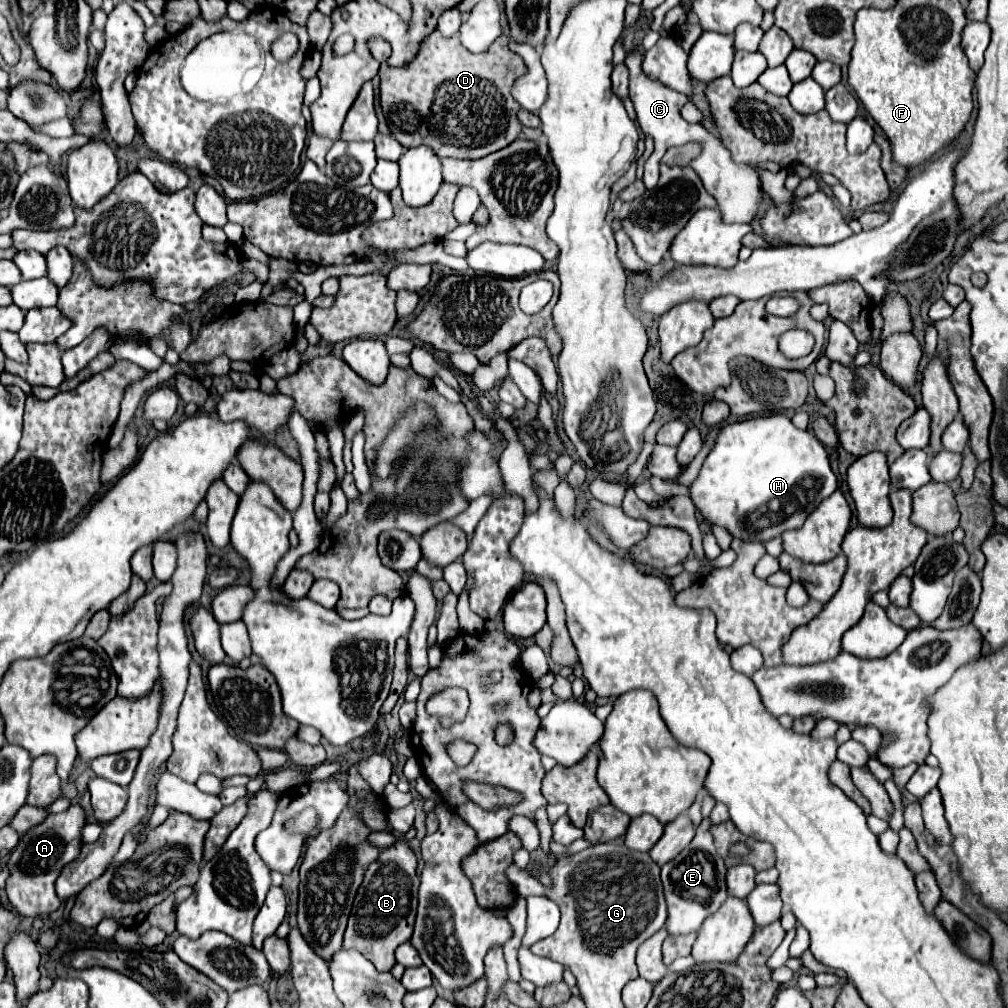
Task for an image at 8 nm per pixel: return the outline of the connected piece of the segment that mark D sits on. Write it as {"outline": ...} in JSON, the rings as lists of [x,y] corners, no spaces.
{"outline":[[[437,30],[421,42],[421,50],[417,52],[417,58],[413,62],[391,68],[387,64],[381,64],[379,76],[381,76],[381,108],[385,114],[385,120],[389,124],[389,130],[397,142],[401,142],[405,148],[415,146],[429,146],[433,152],[443,158],[483,158],[491,152],[497,152],[505,146],[509,146],[515,138],[519,138],[523,126],[517,120],[519,104],[511,96],[513,82],[525,74],[525,62],[519,54],[511,52],[507,48],[507,36],[501,34],[487,52],[473,54],[467,48],[463,48],[457,40],[457,36],[443,38]]]}

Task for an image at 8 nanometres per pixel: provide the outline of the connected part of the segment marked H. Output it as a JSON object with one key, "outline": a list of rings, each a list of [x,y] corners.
{"outline":[[[777,413],[751,417],[743,422],[723,426],[715,448],[705,458],[699,476],[691,484],[691,500],[705,520],[727,528],[733,538],[767,542],[787,530],[799,528],[805,518],[837,490],[837,478],[829,464],[829,454],[815,434],[793,426],[791,418]]]}

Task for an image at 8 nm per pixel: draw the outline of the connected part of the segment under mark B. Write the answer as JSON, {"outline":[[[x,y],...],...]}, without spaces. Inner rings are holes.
{"outline":[[[395,842],[385,848],[379,858],[365,872],[365,880],[357,890],[349,924],[345,930],[345,948],[355,948],[365,954],[377,970],[391,970],[395,966],[395,950],[413,934],[417,914],[417,856],[405,842]]]}

